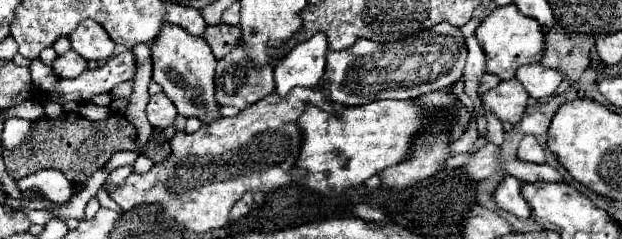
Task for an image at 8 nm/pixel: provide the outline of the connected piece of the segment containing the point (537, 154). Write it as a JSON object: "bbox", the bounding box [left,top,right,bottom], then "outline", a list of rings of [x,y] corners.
{"bbox":[518,135,546,163],"outline":[[[528,135],[528,137],[522,139],[522,143],[518,147],[518,157],[522,161],[528,161],[528,163],[546,163],[546,153],[538,145],[536,137],[532,137],[532,135]]]}

